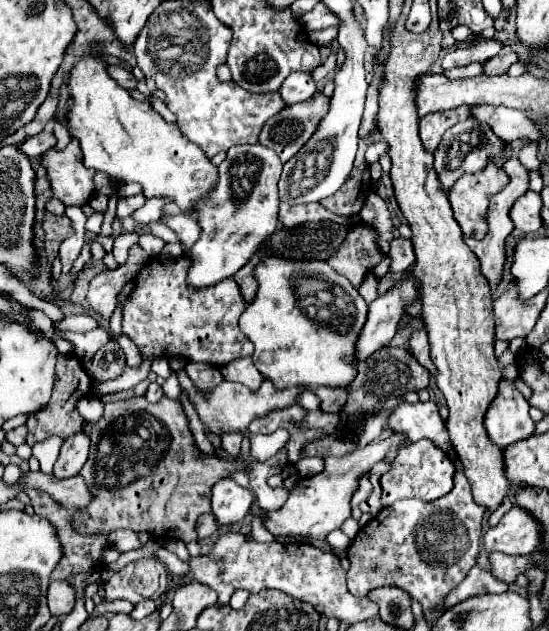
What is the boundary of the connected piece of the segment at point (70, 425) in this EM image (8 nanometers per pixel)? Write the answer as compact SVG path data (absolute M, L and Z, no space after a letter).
M58 355L58 361L56 361L56 385L52 389L52 397L48 401L48 405L36 413L36 415L30 415L28 419L28 439L26 443L28 445L34 445L38 441L44 441L48 439L48 435L58 435L58 437L70 437L72 433L78 433L82 427L84 427L84 419L80 417L80 413L76 413L76 401L80 397L84 397L86 393L90 393L90 385L92 385L92 379L88 377L88 373L84 371L82 363L78 361L76 355Z

